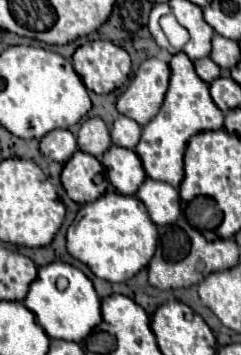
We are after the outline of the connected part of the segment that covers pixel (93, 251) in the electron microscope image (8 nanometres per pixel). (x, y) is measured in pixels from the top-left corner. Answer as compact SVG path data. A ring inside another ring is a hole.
M108 188L98 200L84 204L66 232L68 252L86 264L92 274L108 282L124 282L146 268L156 250L158 232L150 222L144 204L136 196L122 196Z

